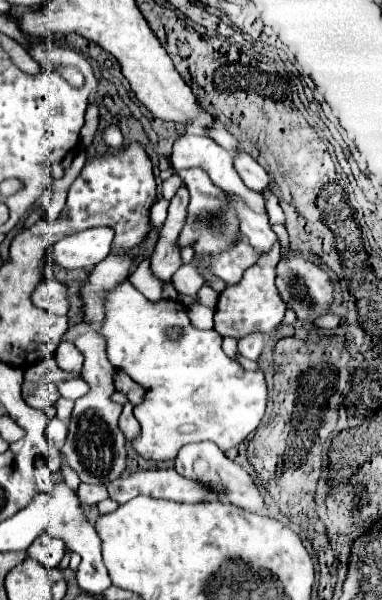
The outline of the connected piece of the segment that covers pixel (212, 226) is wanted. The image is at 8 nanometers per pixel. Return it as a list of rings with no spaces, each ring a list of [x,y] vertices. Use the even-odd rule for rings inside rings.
[[[185,169],[185,171],[179,171],[177,173],[187,189],[189,189],[189,195],[191,195],[191,201],[189,201],[189,207],[187,207],[187,223],[179,237],[177,237],[177,247],[183,249],[183,247],[193,247],[195,255],[201,255],[203,257],[203,263],[197,265],[199,273],[203,275],[205,279],[205,285],[209,285],[211,289],[215,289],[217,293],[221,293],[225,289],[225,281],[219,279],[217,275],[213,275],[209,269],[205,269],[213,257],[217,257],[219,253],[223,251],[229,251],[237,241],[239,241],[239,217],[237,213],[229,207],[229,201],[225,197],[225,191],[221,191],[211,179],[209,175],[203,171],[203,169]]]

